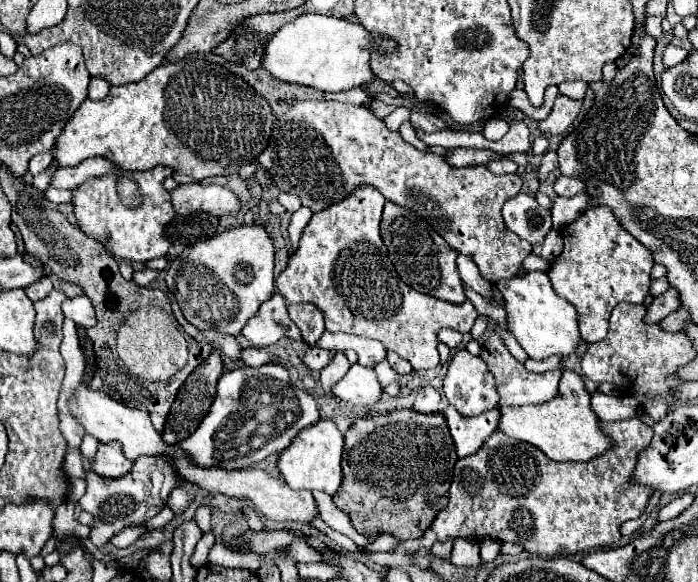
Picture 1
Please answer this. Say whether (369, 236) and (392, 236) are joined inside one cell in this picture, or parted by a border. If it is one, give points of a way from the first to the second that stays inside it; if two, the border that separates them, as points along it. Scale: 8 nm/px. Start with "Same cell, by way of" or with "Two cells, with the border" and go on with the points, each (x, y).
Two cells, with the border (387, 200), (379, 226), (380, 235), (384, 245), (387, 247), (388, 257), (396, 268), (400, 279), (406, 285), (413, 287)

